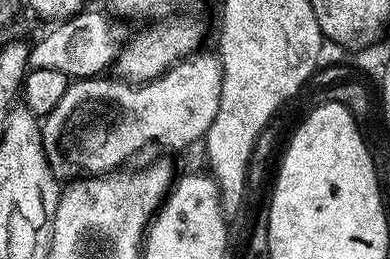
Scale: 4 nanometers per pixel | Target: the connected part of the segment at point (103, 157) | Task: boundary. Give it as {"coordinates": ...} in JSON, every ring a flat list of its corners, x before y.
{"coordinates":[[197,52,188,58,183,58,177,62,175,66,171,66,164,74,152,78,148,82,135,83,125,82,115,76,97,76,95,78,81,78,73,81,66,88,66,96,62,96,62,100,58,100,57,106,54,107,54,112,50,112,42,120,40,135,44,141,44,151,46,152,46,160,52,169,52,175,57,180,75,180,81,176,95,176,98,174,106,174,115,172,131,160,135,154,143,152,147,146,161,146,164,150,184,150,187,146,192,146,196,141,198,143,205,137,208,129,214,122,214,118,218,115,219,98,222,96,223,82,223,65,219,57,215,53,204,54,205,52]]}

